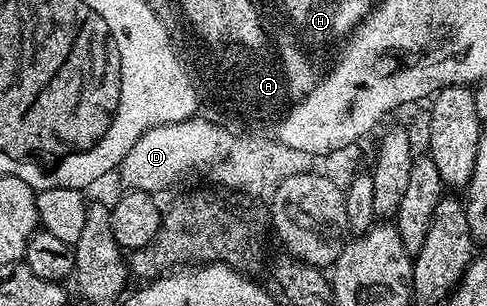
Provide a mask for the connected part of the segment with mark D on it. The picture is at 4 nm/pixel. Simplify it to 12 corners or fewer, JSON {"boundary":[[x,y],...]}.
{"boundary":[[189,118],[146,131],[121,160],[129,191],[160,193],[239,155],[235,133]]}

